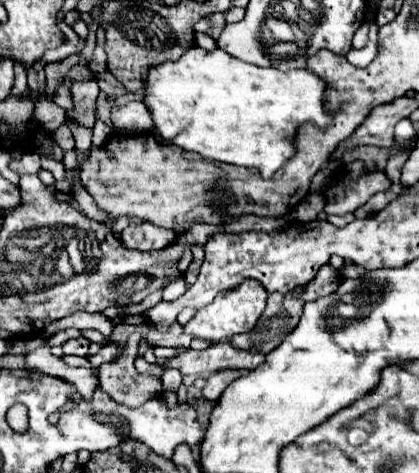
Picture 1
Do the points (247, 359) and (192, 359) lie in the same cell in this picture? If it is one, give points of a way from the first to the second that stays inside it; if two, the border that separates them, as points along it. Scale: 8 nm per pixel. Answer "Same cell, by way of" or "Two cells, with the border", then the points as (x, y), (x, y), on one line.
Same cell, by way of (204, 367)

